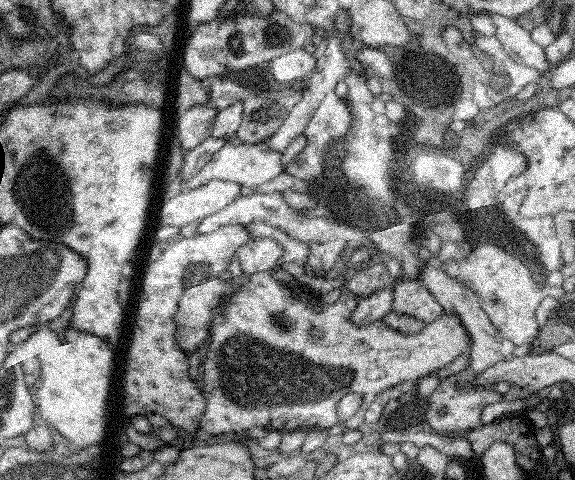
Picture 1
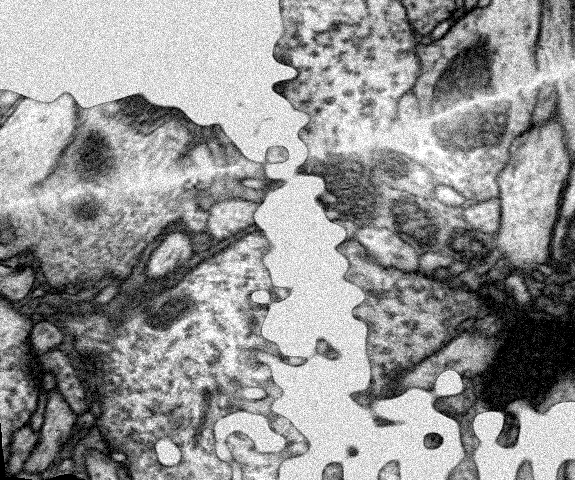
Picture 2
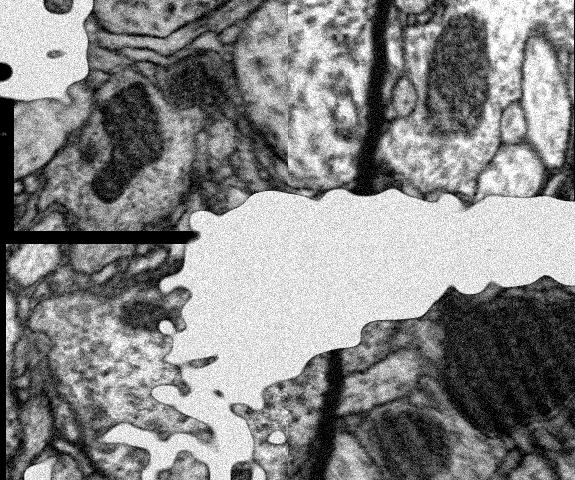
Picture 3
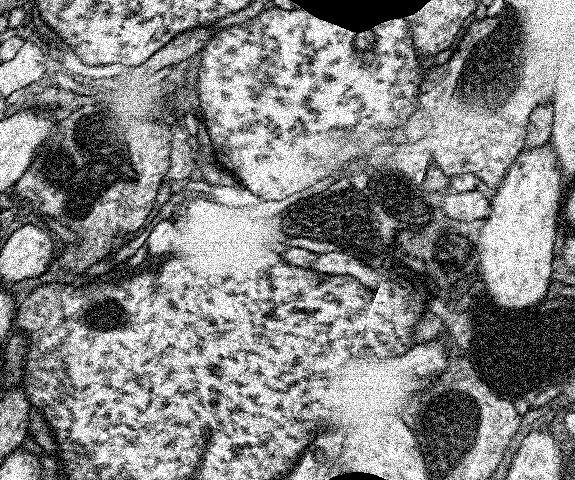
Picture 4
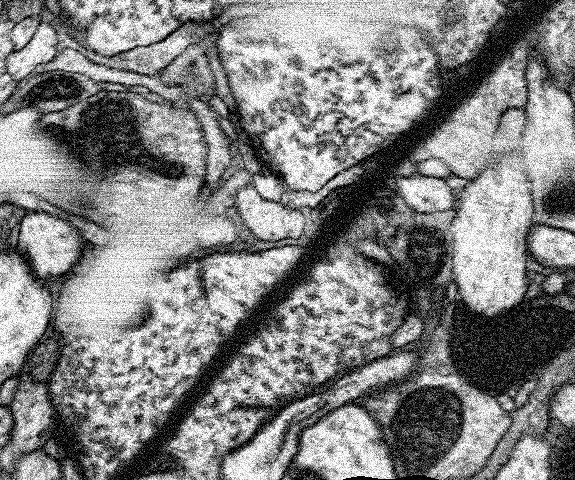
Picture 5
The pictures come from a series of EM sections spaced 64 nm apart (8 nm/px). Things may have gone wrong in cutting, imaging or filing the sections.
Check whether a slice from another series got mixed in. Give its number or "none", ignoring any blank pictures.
1

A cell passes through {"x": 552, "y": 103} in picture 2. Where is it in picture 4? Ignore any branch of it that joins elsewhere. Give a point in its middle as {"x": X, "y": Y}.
{"x": 540, "y": 125}

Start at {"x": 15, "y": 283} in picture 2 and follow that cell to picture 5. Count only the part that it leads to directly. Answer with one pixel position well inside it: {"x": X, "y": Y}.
{"x": 50, "y": 242}

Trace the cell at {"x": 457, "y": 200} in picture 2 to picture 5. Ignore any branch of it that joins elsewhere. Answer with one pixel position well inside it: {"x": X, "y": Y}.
{"x": 430, "y": 168}

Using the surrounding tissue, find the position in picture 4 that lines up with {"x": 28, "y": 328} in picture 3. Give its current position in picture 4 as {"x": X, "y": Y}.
{"x": 10, "y": 329}

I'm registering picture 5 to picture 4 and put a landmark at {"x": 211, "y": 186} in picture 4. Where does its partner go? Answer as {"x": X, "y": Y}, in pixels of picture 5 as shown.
{"x": 255, "y": 177}

